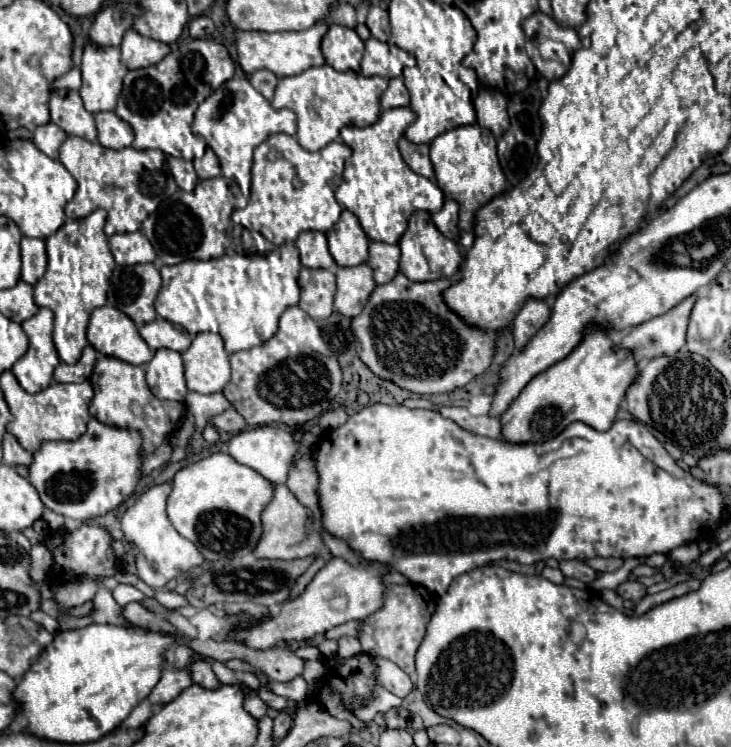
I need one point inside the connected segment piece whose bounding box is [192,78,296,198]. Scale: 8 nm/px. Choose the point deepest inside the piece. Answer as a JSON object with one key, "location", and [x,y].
{"location":[238,118]}

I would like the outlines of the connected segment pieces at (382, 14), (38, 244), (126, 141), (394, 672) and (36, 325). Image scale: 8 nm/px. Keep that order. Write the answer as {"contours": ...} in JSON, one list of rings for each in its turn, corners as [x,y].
{"contours":[[[[376,4],[370,6],[368,16],[366,16],[366,26],[372,34],[372,38],[386,42],[390,38],[390,22],[388,22],[388,12]]],[[[22,238],[22,280],[36,284],[46,272],[46,244],[42,238]]],[[[98,112],[96,126],[98,126],[98,142],[104,148],[112,148],[112,150],[128,148],[134,140],[130,124],[118,118],[114,112]]],[[[374,658],[374,664],[376,664],[376,682],[382,688],[390,690],[400,698],[406,698],[410,694],[412,680],[400,666],[396,666],[386,658]]],[[[40,308],[36,316],[22,322],[30,346],[28,352],[12,366],[12,374],[30,394],[48,388],[54,368],[60,364],[58,352],[52,342],[52,326],[54,314],[48,308]]]]}

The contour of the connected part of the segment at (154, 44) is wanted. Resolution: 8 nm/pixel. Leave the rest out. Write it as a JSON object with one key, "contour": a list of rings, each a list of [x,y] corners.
{"contour":[[[126,30],[120,50],[122,50],[122,62],[126,64],[126,68],[138,70],[160,62],[170,52],[170,46],[164,42],[146,38],[136,30]]]}

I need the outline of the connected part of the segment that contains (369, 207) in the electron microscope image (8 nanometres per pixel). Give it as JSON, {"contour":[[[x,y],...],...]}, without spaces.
{"contour":[[[410,106],[384,110],[376,124],[366,128],[344,126],[340,130],[342,140],[352,148],[350,162],[346,162],[342,184],[336,190],[336,200],[356,214],[370,240],[396,244],[408,226],[408,218],[416,210],[438,212],[444,204],[442,190],[428,178],[410,170],[398,152],[398,140],[406,126],[414,122],[416,114]]]}

